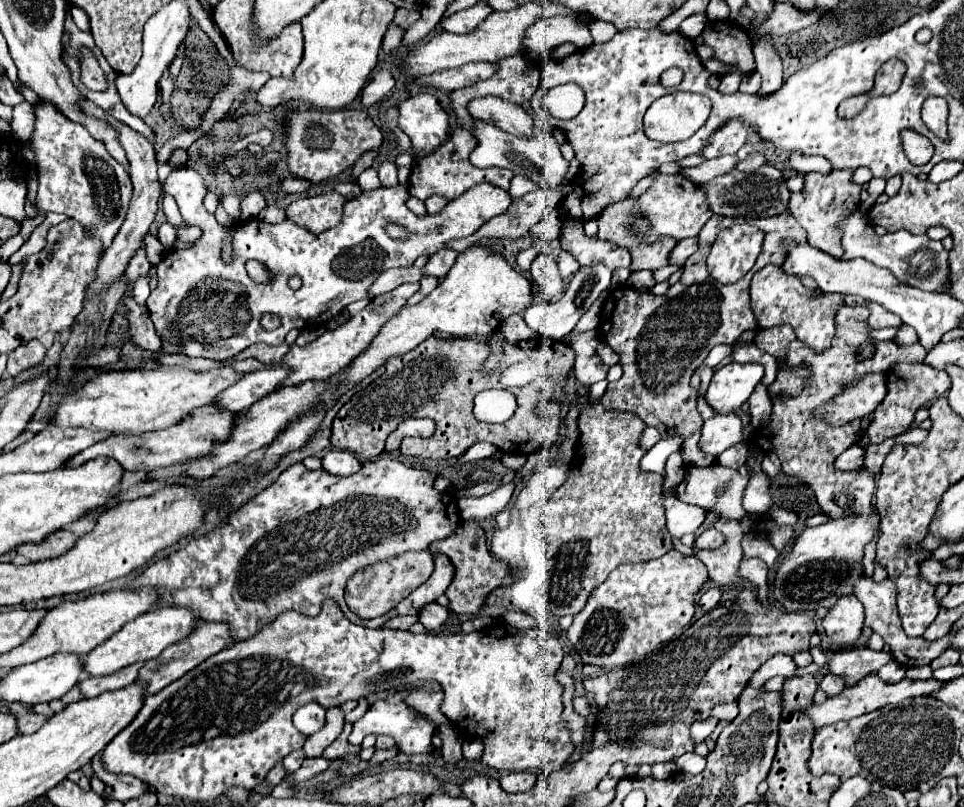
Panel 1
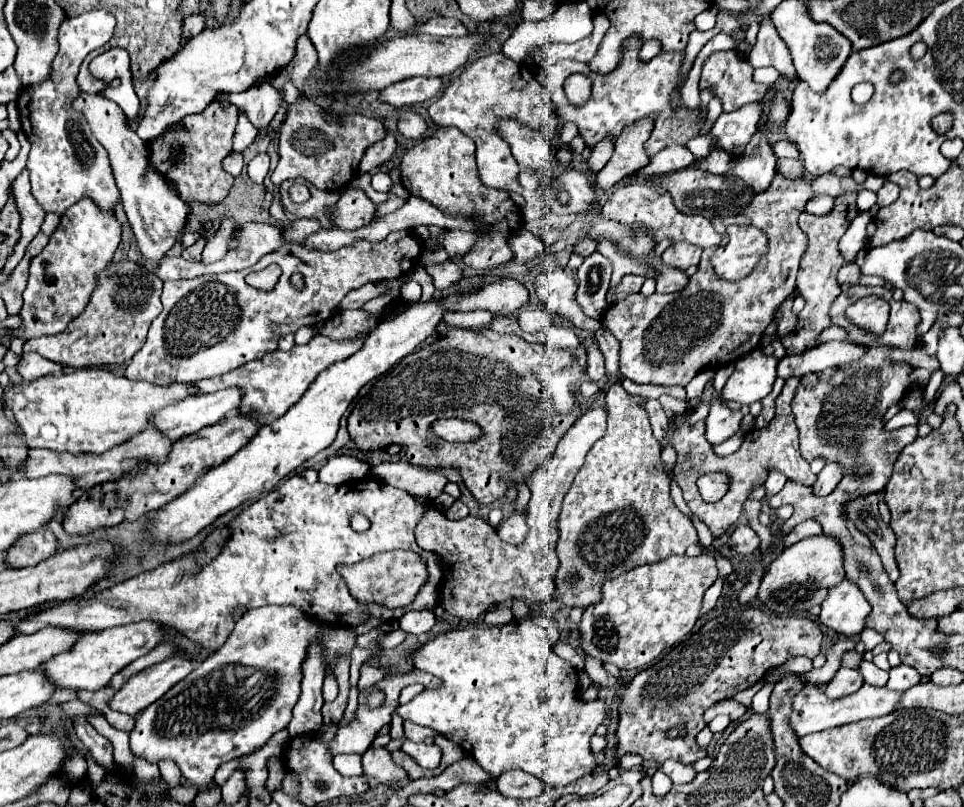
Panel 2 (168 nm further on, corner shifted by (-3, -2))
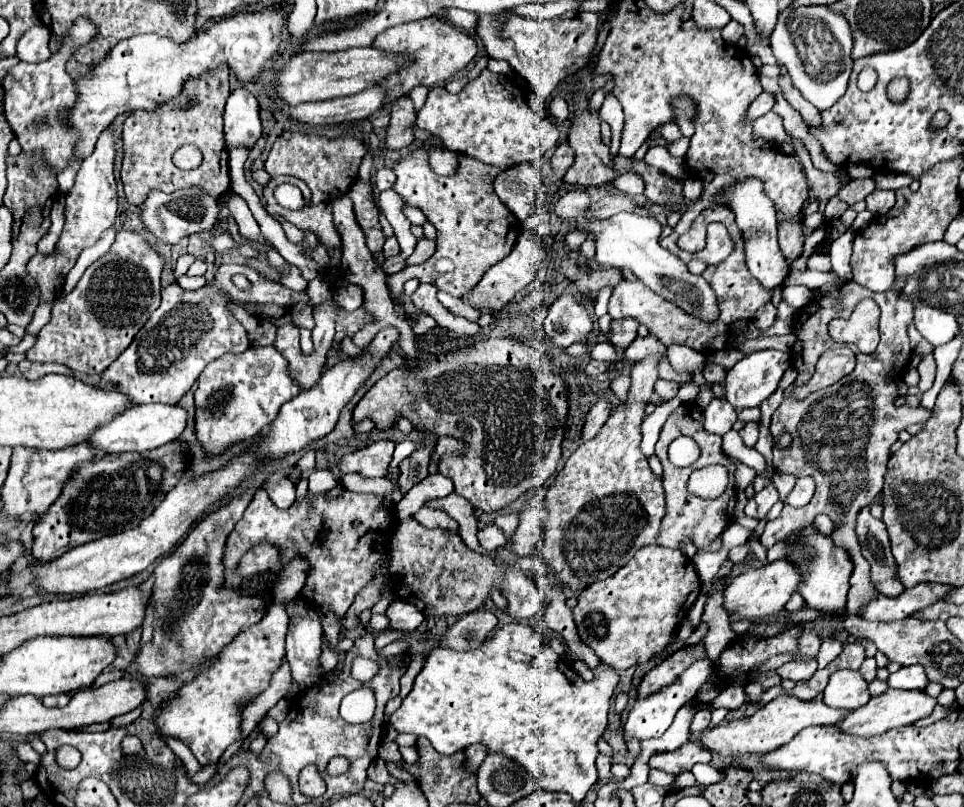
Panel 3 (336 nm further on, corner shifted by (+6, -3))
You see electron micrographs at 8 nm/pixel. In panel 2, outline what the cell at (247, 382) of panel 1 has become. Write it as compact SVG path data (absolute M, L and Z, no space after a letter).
M228 387L228 389L216 391L216 393L188 397L186 401L180 401L178 405L170 405L170 407L158 411L154 417L150 417L150 425L160 429L162 433L170 435L172 439L180 439L180 437L198 433L202 427L218 423L218 419L222 419L222 417L238 413L240 411L240 403L242 403L242 389L240 387Z

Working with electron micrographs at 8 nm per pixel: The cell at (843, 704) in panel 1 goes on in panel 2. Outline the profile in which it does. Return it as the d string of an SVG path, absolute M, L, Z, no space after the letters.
M864 683L856 693L842 697L842 699L828 699L818 687L814 685L806 685L802 689L802 693L798 693L794 697L794 711L790 717L790 723L796 731L798 737L804 737L808 733L816 733L816 731L824 731L830 727L838 727L838 725L846 725L846 723L856 723L862 719L870 719L870 717L880 717L886 713L892 713L898 707L902 693L898 691L890 691L886 687L874 687Z

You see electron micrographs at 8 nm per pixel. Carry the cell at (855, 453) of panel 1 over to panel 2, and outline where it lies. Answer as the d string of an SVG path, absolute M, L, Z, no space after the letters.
M826 463L824 469L818 473L818 481L814 483L814 493L816 495L828 495L838 481L842 479L842 465L840 463Z

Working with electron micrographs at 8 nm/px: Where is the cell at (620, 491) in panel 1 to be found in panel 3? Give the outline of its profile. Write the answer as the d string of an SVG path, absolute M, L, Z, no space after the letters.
M649 354L647 358L631 364L633 402L629 402L629 406L619 406L605 422L601 432L571 454L547 490L545 510L549 512L549 518L545 520L545 546L541 550L541 556L561 578L561 582L573 592L581 592L589 584L613 576L633 558L641 546L655 544L655 536L665 514L665 494L661 480L651 472L647 458L639 450L639 442L643 410L647 406L649 394L653 392L653 384L659 378L659 360L661 354Z

